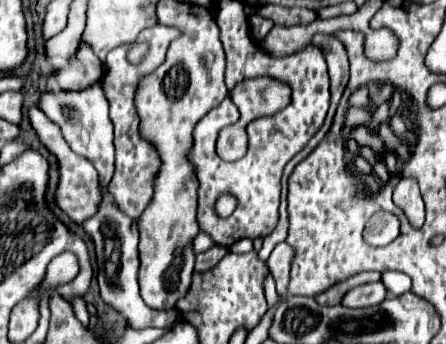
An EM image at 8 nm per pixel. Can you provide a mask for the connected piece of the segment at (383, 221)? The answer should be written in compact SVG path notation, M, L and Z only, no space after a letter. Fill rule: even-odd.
M376 212L364 228L364 240L372 246L386 246L398 236L398 228L400 222L394 214Z

